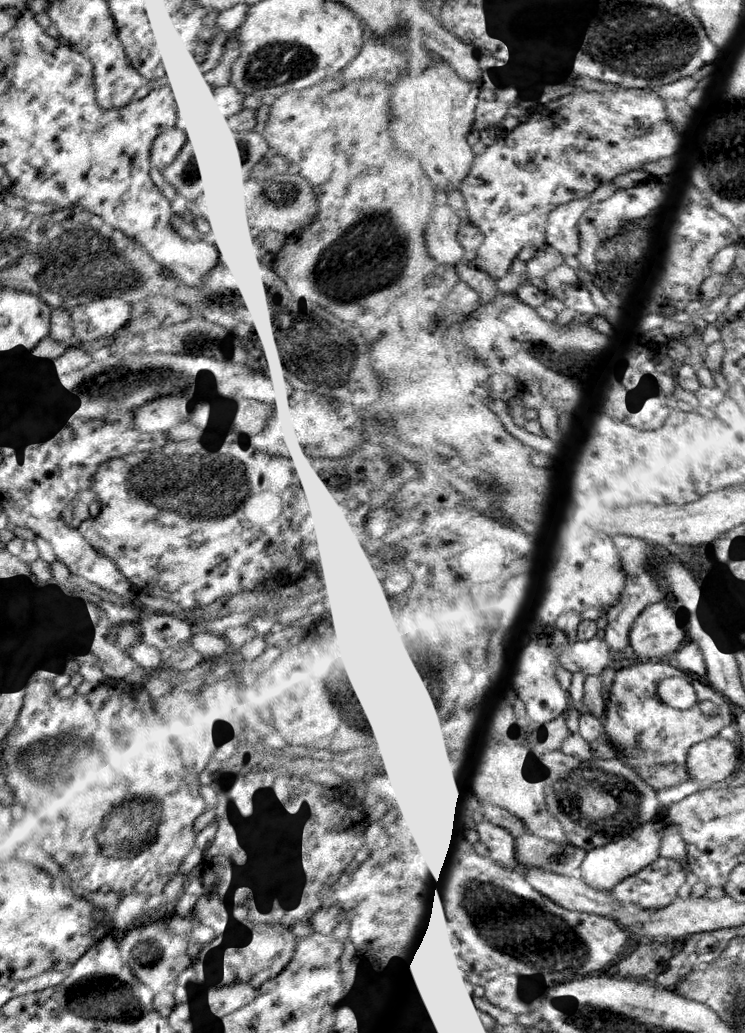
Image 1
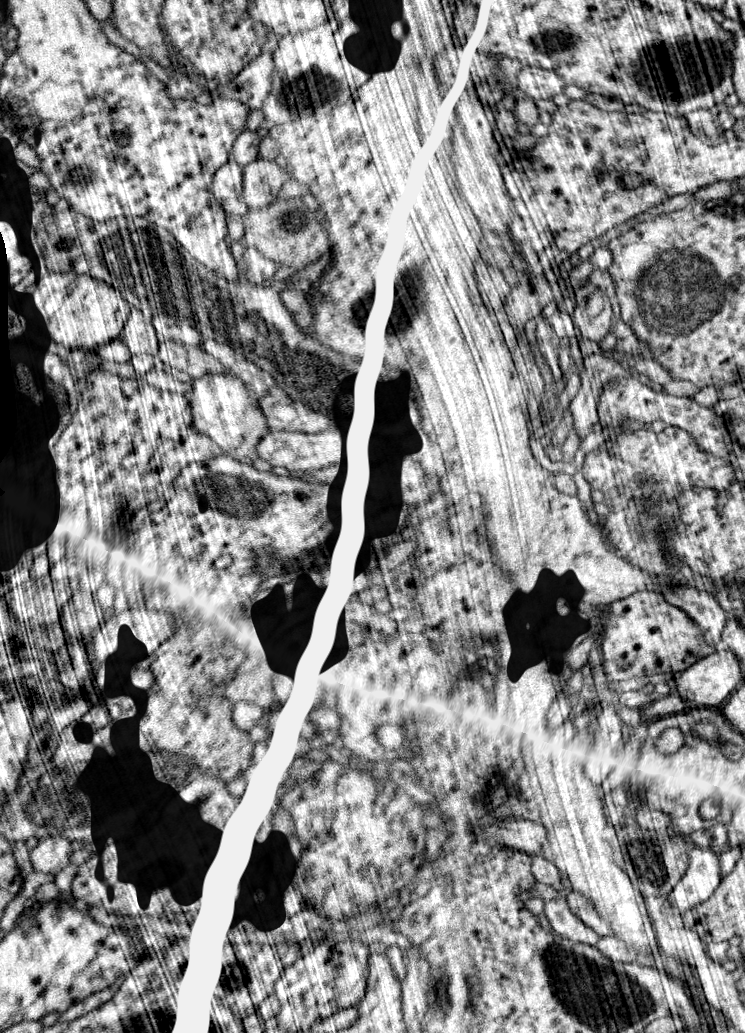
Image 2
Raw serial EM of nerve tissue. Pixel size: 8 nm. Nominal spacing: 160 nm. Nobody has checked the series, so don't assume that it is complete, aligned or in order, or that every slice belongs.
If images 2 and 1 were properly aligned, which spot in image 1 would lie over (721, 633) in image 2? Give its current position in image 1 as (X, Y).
(672, 577)

